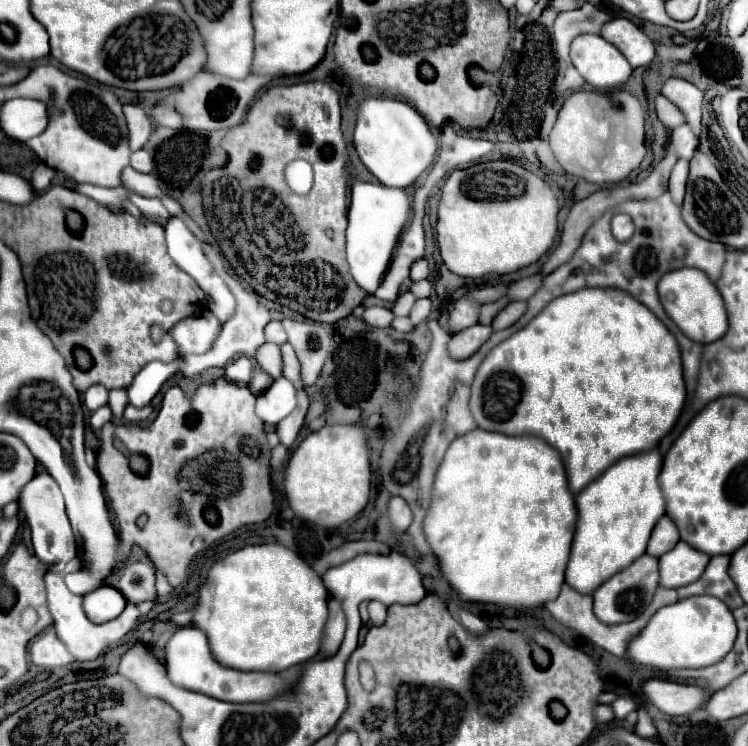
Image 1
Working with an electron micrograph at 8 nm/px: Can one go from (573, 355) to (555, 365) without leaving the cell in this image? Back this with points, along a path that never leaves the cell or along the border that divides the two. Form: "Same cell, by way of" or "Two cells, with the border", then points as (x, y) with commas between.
Same cell, by way of (563, 358)

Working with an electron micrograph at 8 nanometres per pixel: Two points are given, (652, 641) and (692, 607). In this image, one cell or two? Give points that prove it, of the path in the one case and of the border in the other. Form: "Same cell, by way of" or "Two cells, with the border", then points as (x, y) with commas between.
Same cell, by way of (675, 628)

